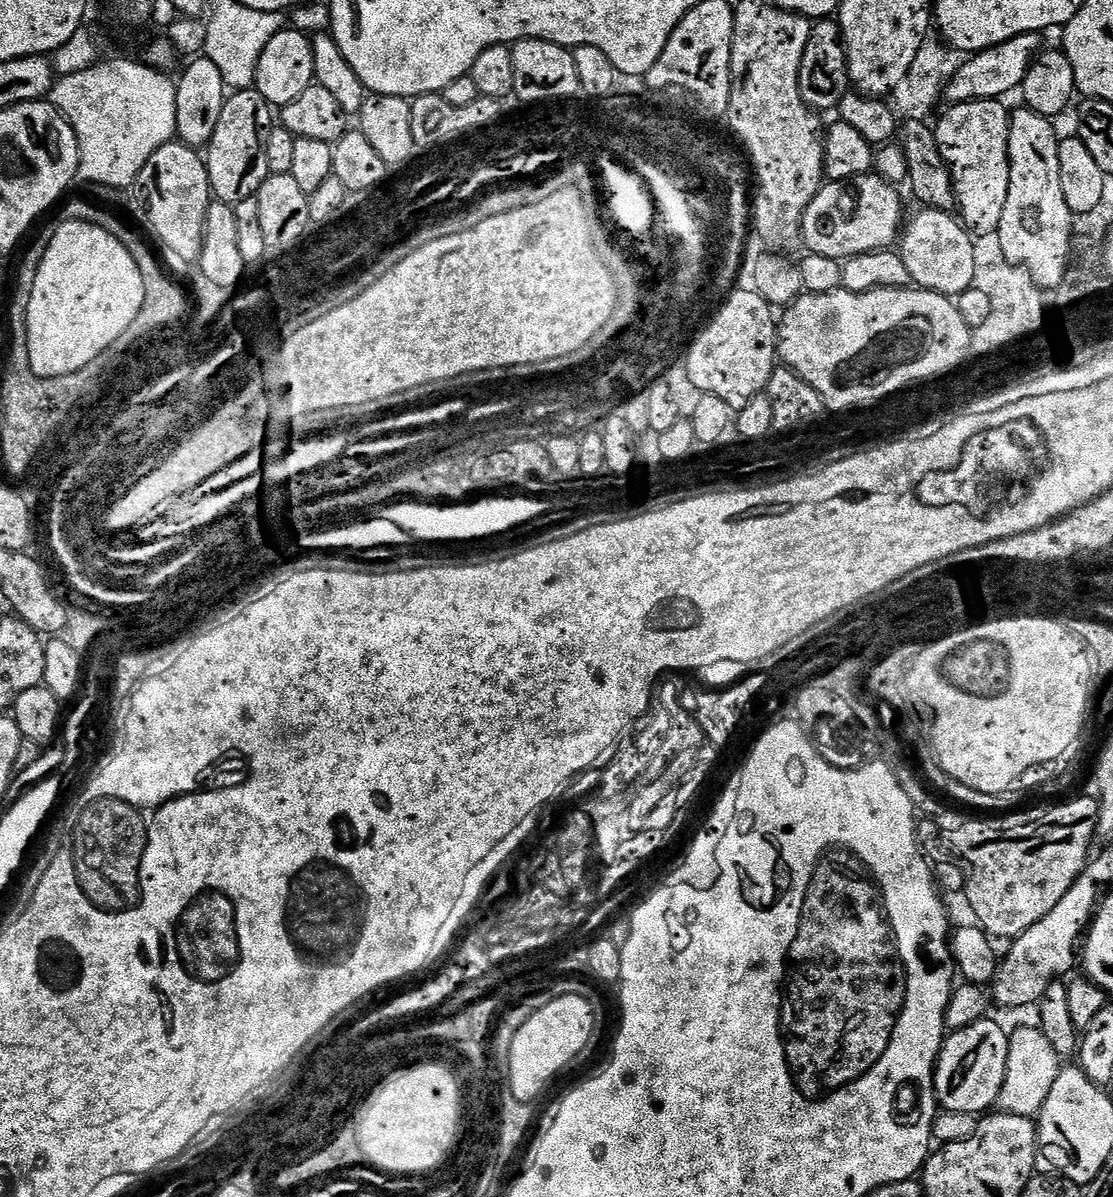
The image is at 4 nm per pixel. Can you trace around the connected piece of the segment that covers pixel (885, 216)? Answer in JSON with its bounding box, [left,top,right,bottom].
[800,174,906,261]

